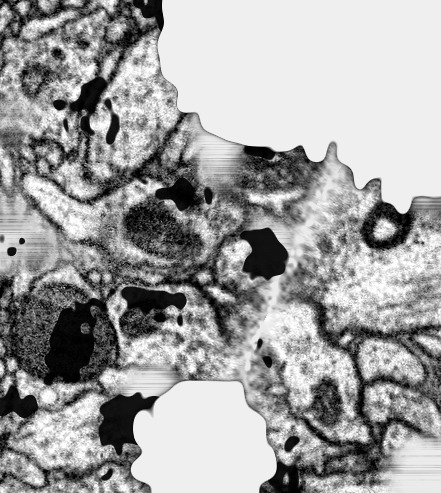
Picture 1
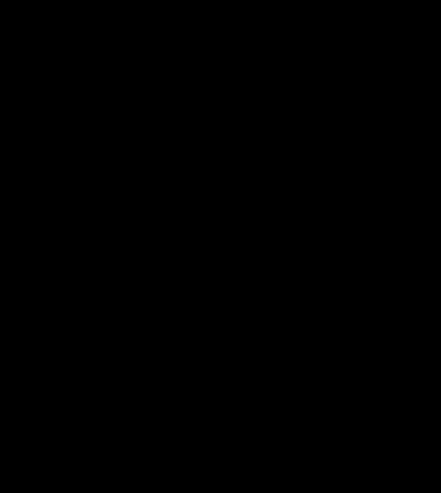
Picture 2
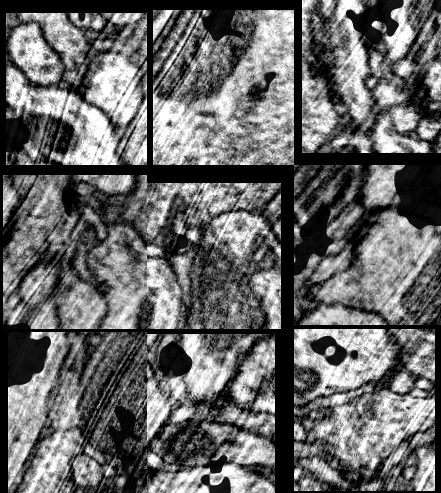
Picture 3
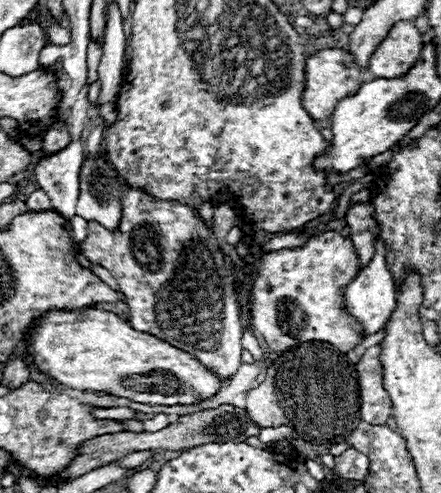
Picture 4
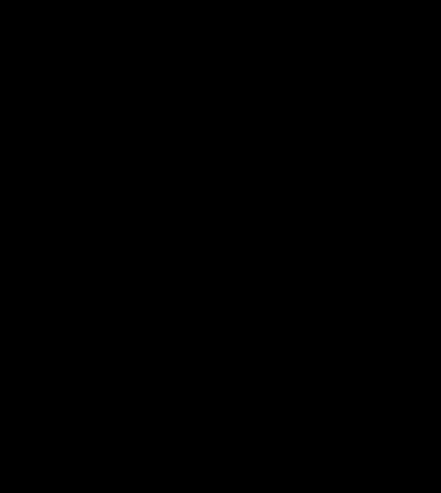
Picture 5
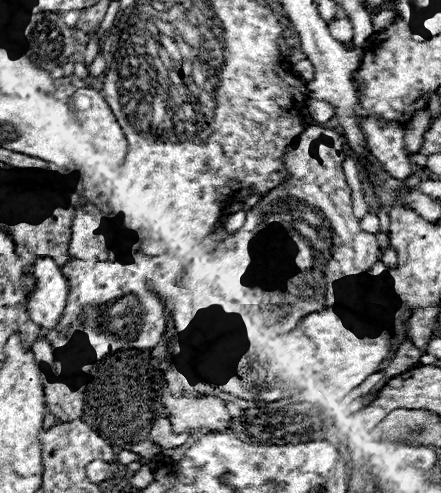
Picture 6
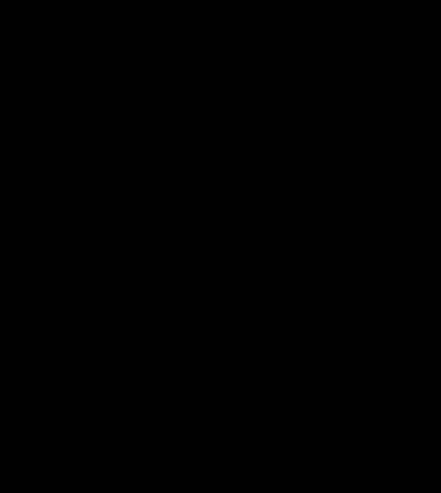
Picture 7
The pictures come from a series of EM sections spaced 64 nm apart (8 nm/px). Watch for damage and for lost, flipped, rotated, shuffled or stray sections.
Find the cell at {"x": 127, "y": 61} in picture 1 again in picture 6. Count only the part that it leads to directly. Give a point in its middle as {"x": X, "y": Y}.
{"x": 334, "y": 351}

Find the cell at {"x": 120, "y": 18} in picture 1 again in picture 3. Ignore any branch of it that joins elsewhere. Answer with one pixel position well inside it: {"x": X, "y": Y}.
{"x": 402, "y": 383}

